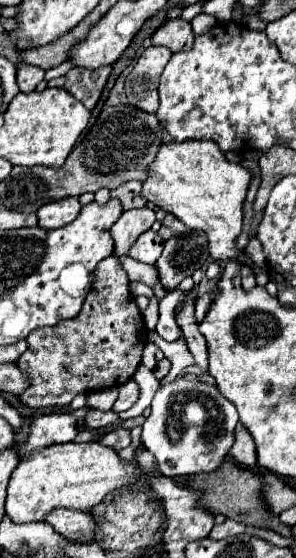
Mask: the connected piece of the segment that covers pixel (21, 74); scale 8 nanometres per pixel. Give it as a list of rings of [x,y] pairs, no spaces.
[[[20,66],[18,68],[18,86],[20,86],[20,92],[24,94],[30,94],[42,80],[44,80],[44,70],[38,68],[38,66]]]

